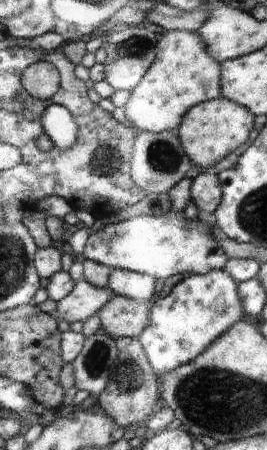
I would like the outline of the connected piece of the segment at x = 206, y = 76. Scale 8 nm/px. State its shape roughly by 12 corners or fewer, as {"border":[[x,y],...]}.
{"border":[[160,32],[126,102],[131,126],[176,132],[222,96],[198,32]]}

